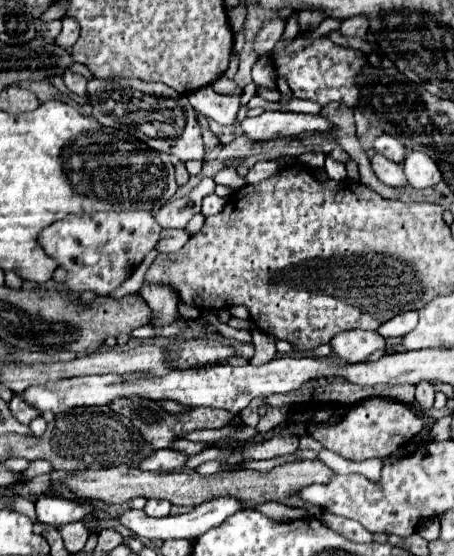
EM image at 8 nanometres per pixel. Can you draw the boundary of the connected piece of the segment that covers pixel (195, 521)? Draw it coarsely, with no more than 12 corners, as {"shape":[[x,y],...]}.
{"shape":[[209,500],[189,514],[149,518],[125,510],[117,520],[139,538],[195,540],[243,506]]}

